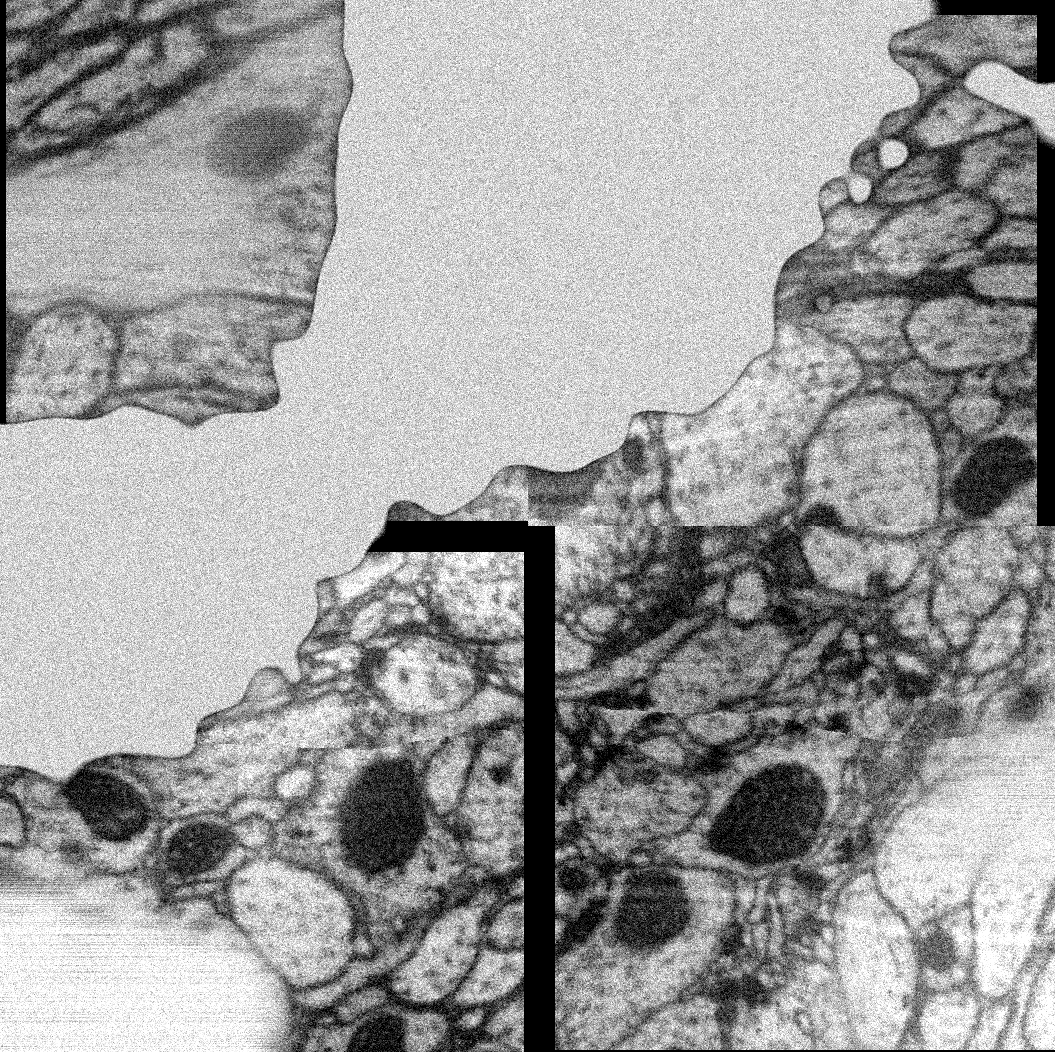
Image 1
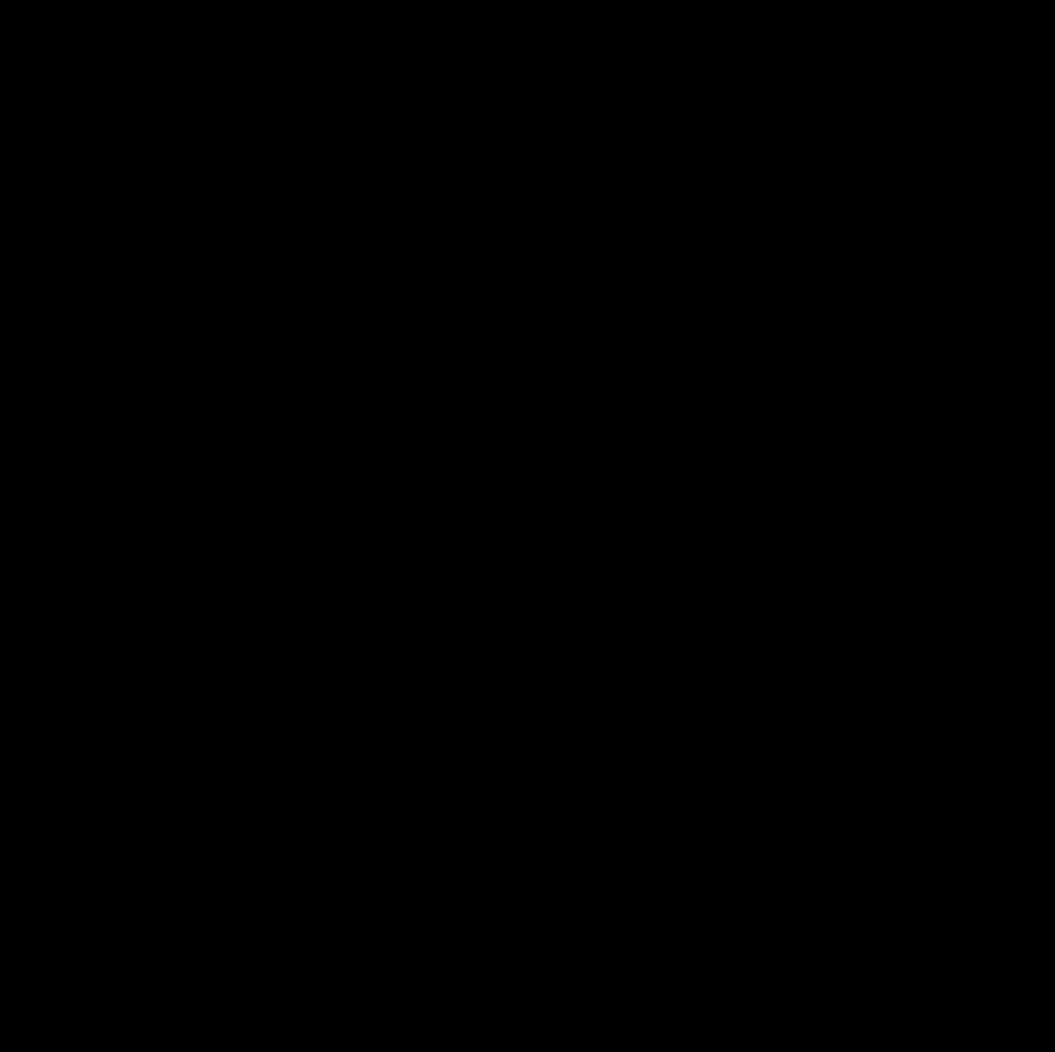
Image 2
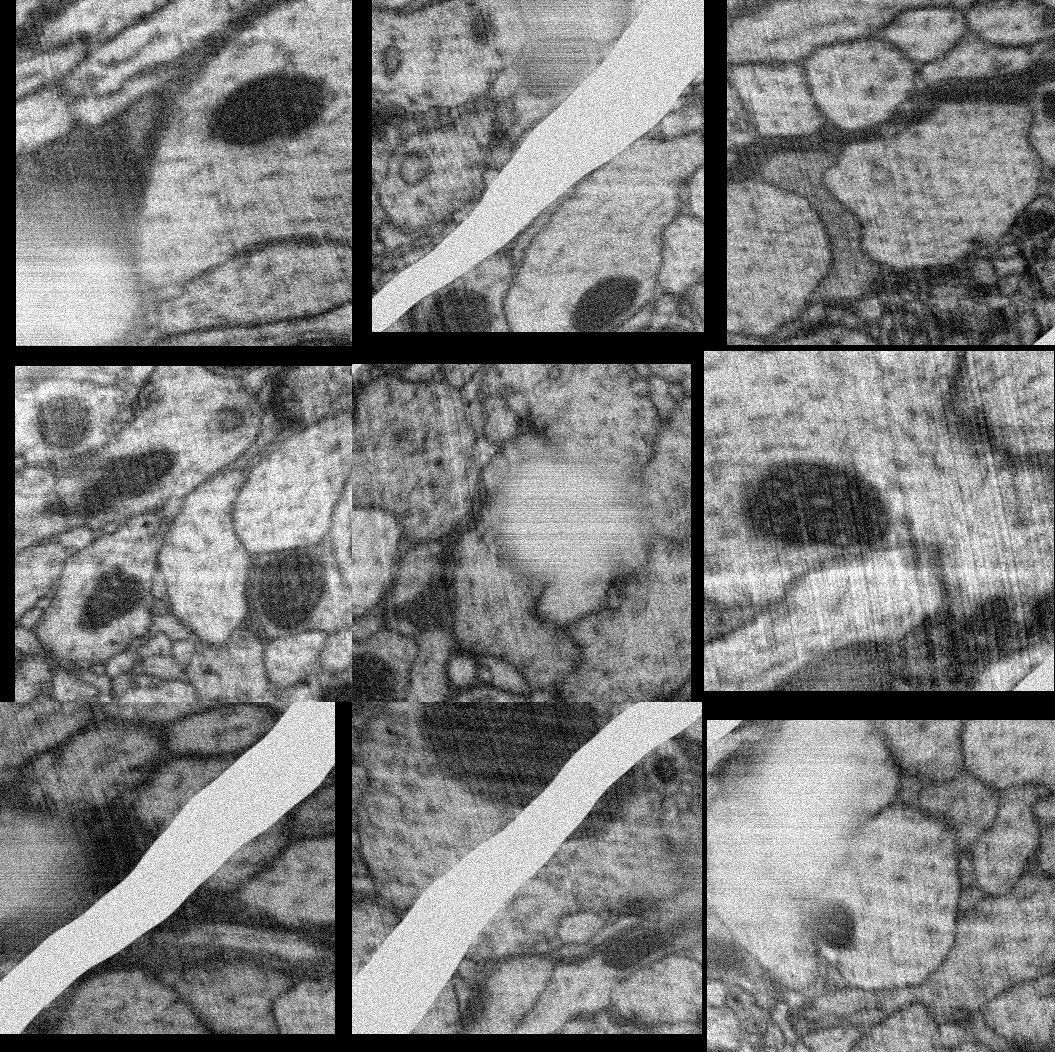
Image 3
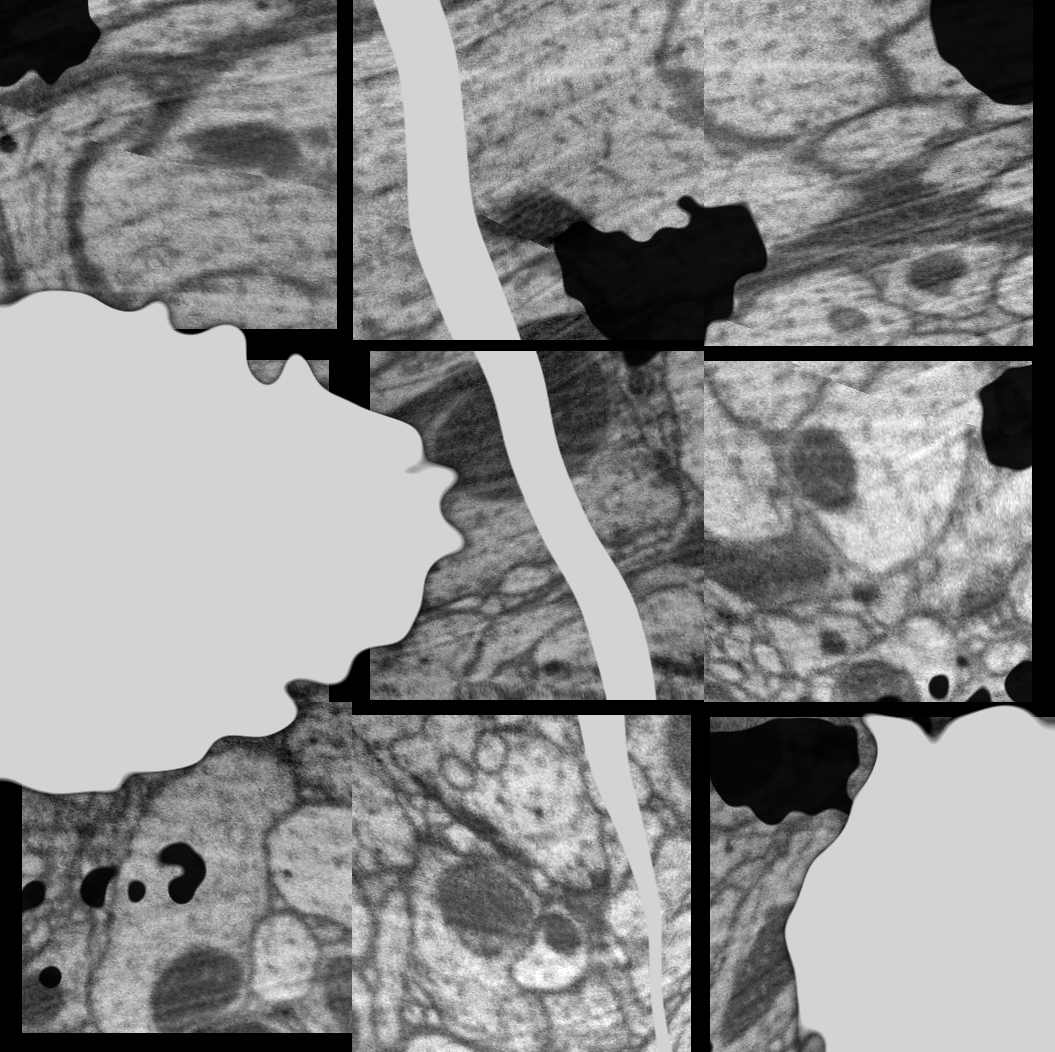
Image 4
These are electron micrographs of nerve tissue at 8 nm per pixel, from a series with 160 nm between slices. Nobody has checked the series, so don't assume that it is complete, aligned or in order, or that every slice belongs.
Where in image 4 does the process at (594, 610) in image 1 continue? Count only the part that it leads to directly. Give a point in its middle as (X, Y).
(521, 579)

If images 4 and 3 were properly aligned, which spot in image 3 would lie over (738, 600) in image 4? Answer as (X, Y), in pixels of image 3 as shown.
(761, 1001)

